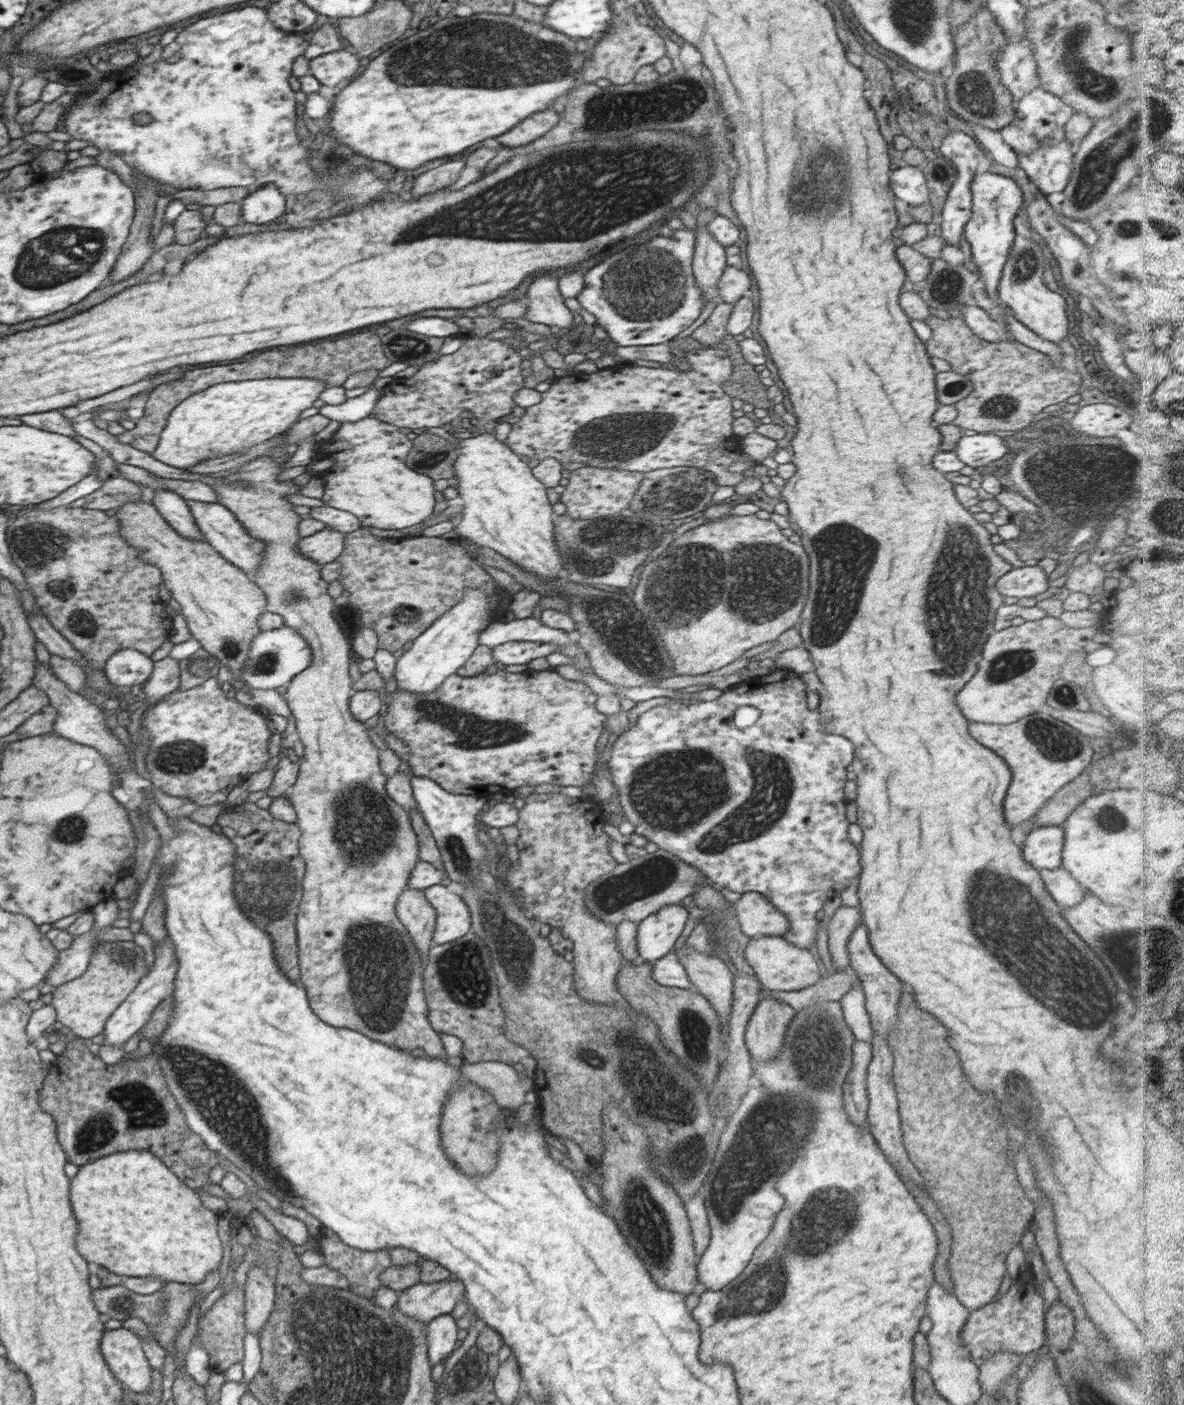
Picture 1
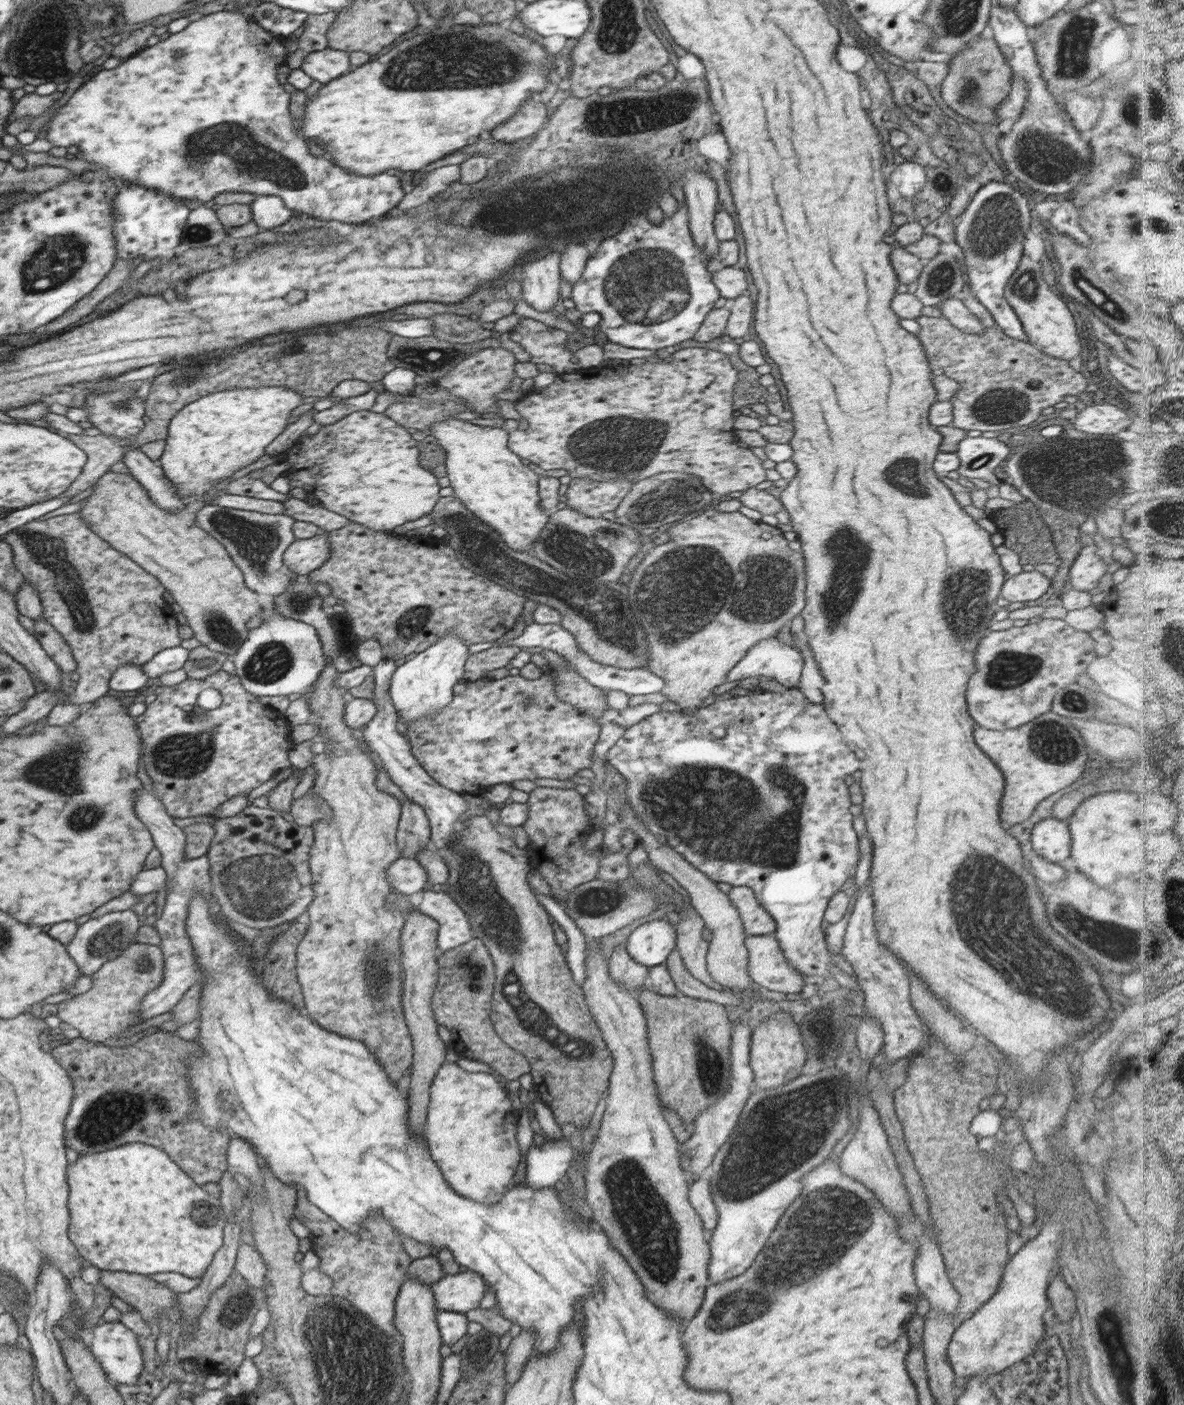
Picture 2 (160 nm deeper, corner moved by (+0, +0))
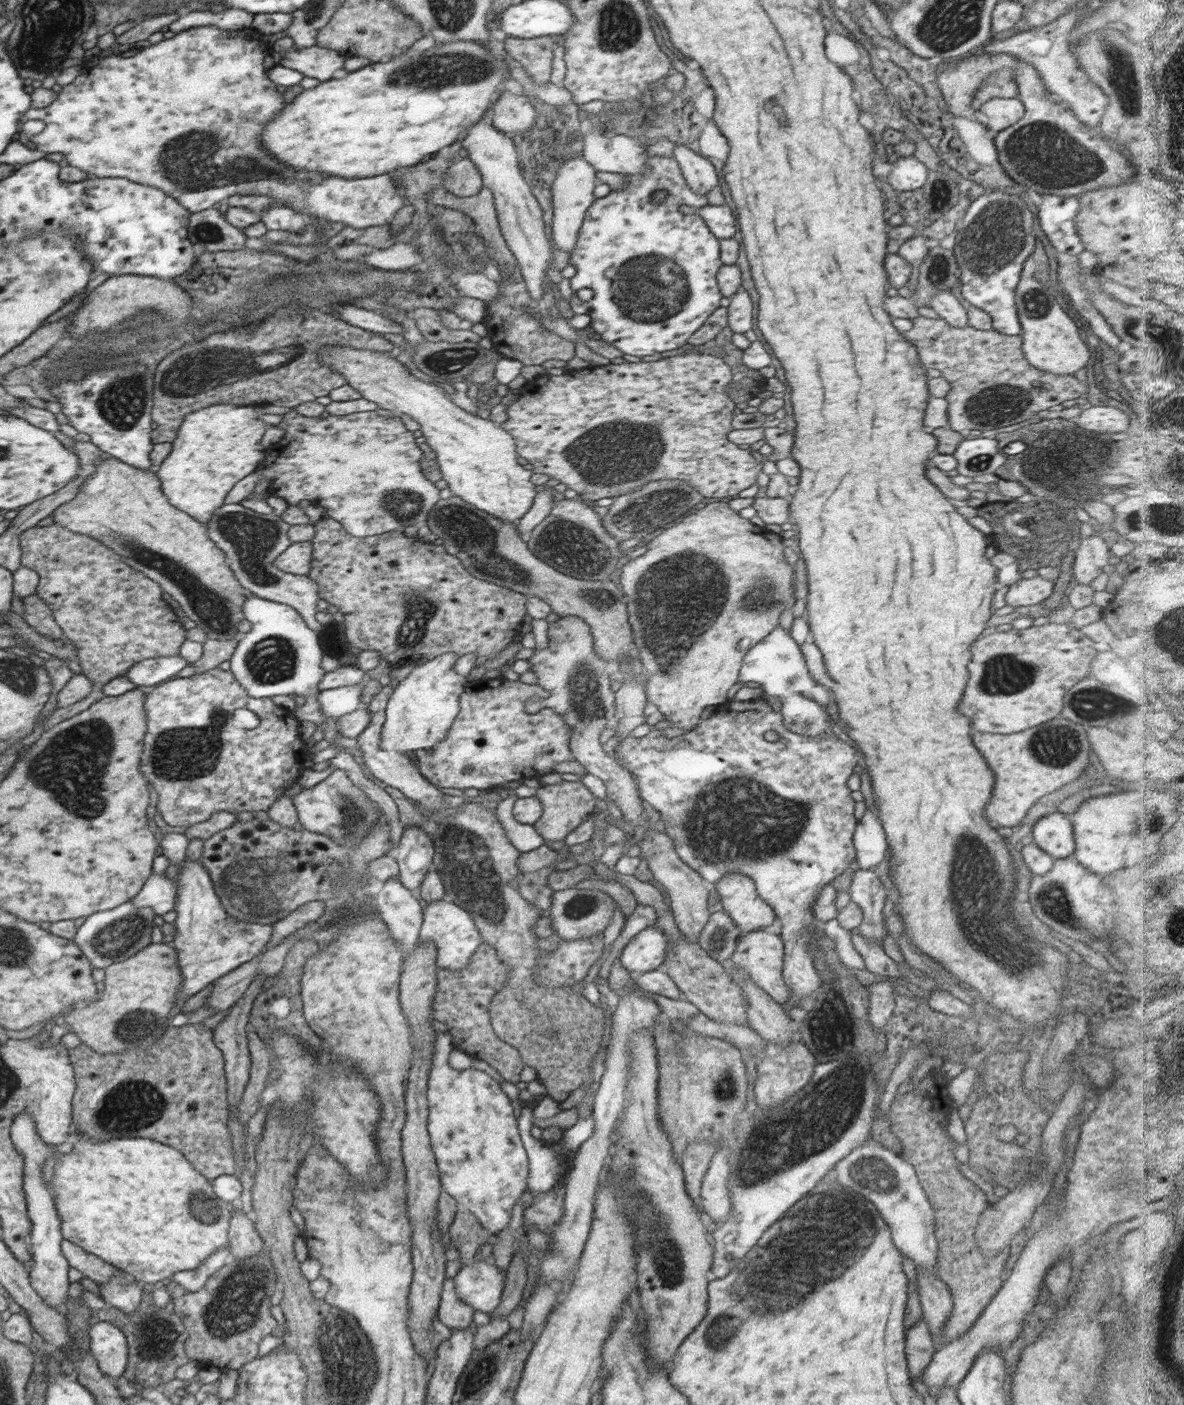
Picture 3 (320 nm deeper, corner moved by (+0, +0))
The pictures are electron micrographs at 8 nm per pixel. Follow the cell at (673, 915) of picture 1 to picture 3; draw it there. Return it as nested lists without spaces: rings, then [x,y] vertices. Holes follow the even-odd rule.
[[[646,927],[622,949],[620,962],[638,974],[656,970],[664,962],[667,939],[656,927]]]

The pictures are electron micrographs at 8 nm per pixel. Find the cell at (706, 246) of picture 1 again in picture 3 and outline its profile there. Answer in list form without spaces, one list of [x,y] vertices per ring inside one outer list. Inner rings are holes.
[[[676,144],[673,156],[679,164],[683,178],[690,190],[707,197],[710,191],[718,186],[716,169],[707,157],[703,157],[687,144]]]

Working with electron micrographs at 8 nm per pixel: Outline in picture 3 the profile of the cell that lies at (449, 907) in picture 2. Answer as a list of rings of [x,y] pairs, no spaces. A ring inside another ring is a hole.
[[[436,900],[428,902],[423,911],[423,923],[419,932],[420,941],[431,940],[436,948],[438,968],[460,971],[467,968],[469,961],[482,943],[480,933],[469,912],[457,904]]]

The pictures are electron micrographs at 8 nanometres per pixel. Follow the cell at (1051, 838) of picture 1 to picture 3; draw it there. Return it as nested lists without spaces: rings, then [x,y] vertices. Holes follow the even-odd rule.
[[[1064,814],[1040,817],[1033,825],[1033,842],[1055,859],[1069,857],[1075,851],[1073,826]]]

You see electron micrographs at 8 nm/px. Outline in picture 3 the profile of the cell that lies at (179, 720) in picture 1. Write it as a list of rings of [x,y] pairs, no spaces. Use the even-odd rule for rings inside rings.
[[[214,668],[203,673],[198,673],[188,678],[176,676],[156,685],[145,695],[145,711],[147,714],[147,731],[143,740],[143,749],[139,764],[141,773],[145,776],[146,782],[156,790],[158,794],[157,813],[169,826],[185,826],[206,822],[214,812],[226,810],[238,814],[239,812],[267,811],[282,796],[282,790],[287,790],[297,784],[303,770],[309,765],[306,758],[306,746],[300,736],[300,721],[293,715],[293,711],[279,707],[268,698],[252,698],[246,689],[234,678],[230,671]]]

